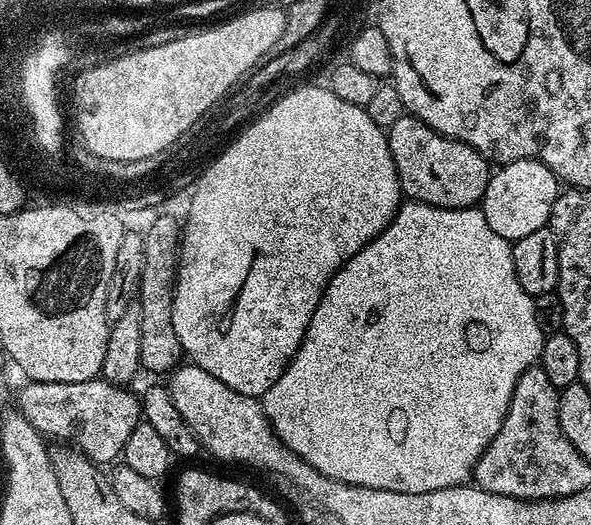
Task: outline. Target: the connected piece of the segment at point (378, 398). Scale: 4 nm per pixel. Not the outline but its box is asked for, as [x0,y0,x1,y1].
[261,201,545,493]

